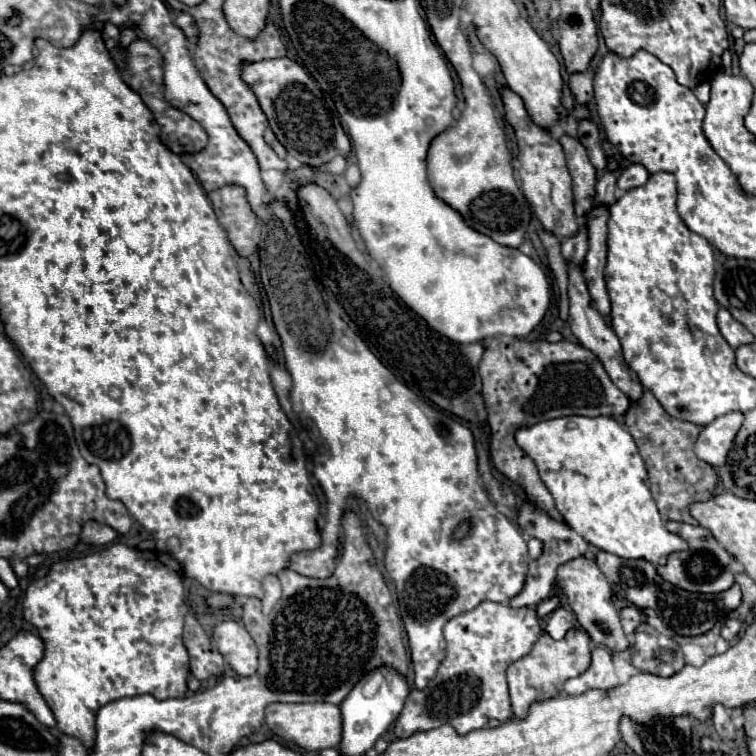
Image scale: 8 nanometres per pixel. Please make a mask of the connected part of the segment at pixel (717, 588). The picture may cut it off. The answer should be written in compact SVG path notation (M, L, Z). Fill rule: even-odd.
M667 522L665 528L677 536L681 536L689 548L681 550L677 554L671 554L667 558L665 566L659 566L657 572L661 574L661 578L665 578L669 584L689 590L689 592L723 592L727 588L733 586L735 576L729 568L731 556L727 554L727 550L713 538L713 534L701 526L691 526L691 524L683 524L683 522Z

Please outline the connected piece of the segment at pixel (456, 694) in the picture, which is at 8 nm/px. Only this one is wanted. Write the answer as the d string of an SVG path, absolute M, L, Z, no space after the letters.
M483 602L475 610L449 620L443 628L447 656L439 666L437 676L425 690L413 690L403 712L395 722L397 738L409 738L415 732L425 732L451 724L459 734L485 728L491 718L507 722L513 712L507 692L507 666L529 654L541 636L541 620L535 608L511 608L509 604Z

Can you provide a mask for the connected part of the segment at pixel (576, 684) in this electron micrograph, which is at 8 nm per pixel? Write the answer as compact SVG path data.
M595 646L591 652L591 666L577 678L571 678L565 682L565 692L571 696L579 696L585 690L591 688L613 688L619 684L617 676L615 676L615 666L611 660L611 654L607 648Z

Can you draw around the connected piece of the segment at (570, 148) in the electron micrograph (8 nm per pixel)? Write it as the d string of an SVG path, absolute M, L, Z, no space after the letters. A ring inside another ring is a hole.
M561 136L559 138L565 158L567 158L567 168L573 178L573 194L575 194L575 216L583 218L591 206L593 206L593 196L595 196L595 168L587 158L587 150L577 138L571 136Z

